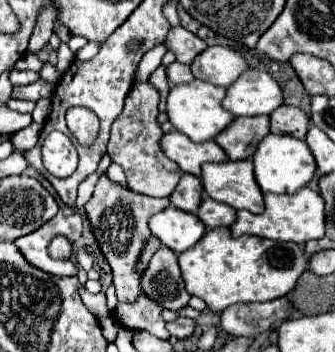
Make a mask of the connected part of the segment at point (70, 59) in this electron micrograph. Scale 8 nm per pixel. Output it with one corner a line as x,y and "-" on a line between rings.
61,43
56,51
57,53
57,65
56,68
61,74
65,73
72,63
74,62
75,55
72,53
67,44

